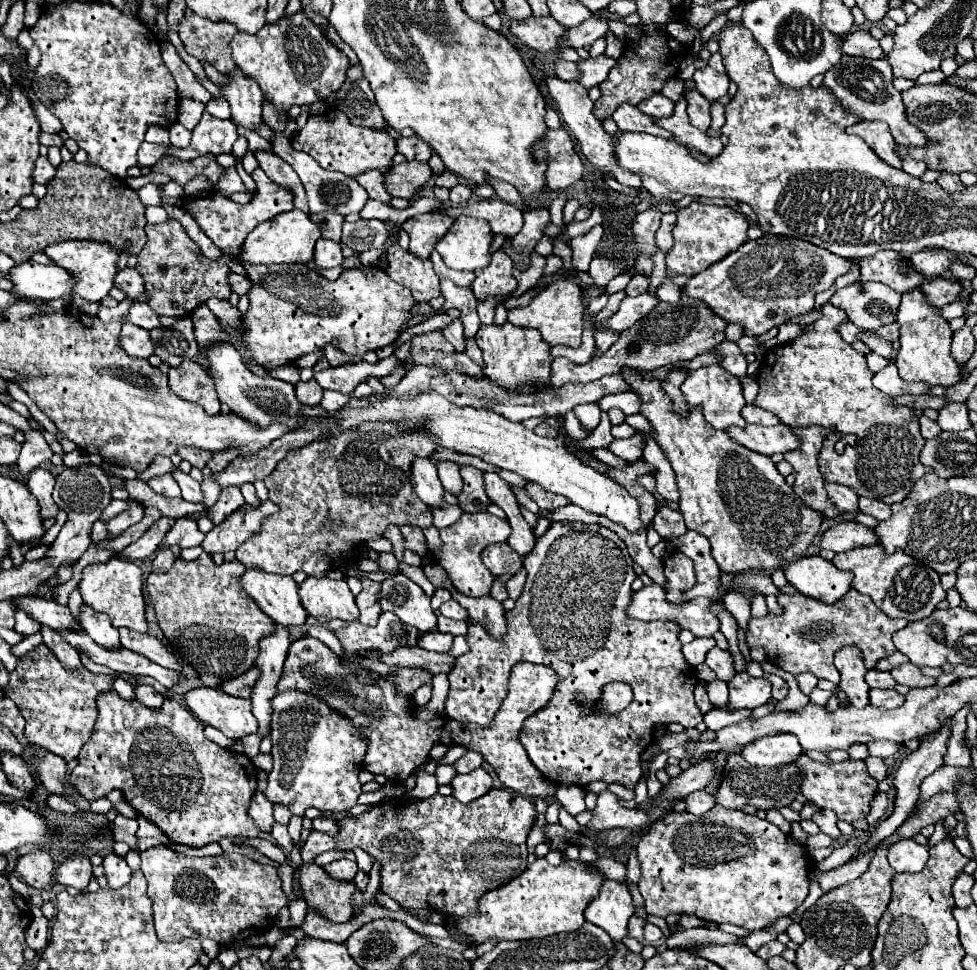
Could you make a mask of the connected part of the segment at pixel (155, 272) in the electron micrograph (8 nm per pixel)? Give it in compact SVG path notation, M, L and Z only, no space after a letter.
M167 220L163 224L147 224L145 226L145 234L147 234L147 244L141 250L141 254L137 256L137 272L143 276L145 280L145 294L147 294L147 304L153 308L153 312L157 312L159 316L187 316L191 314L197 306L205 304L209 298L219 298L219 300L229 300L231 296L231 288L227 282L229 276L229 268L227 262L231 260L229 254L223 254L221 260L209 260L201 254L199 246L185 234L183 226L177 220Z

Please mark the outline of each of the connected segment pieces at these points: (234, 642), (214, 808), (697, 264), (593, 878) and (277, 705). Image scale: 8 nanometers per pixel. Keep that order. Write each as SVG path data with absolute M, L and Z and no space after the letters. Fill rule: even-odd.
M203 552L197 560L187 562L179 558L169 572L151 572L147 578L147 592L155 606L157 622L161 630L169 638L175 654L197 670L205 686L217 688L217 684L247 672L259 654L259 640L275 632L273 620L269 620L269 616L265 616L265 612L261 612L261 608L253 604L253 598L247 592L243 592L239 582L243 572L245 566L239 560L223 562L221 566L215 566L211 556Z
M103 692L97 698L99 718L89 742L77 756L77 768L71 772L69 784L89 802L107 796L111 790L121 790L125 800L149 822L153 822L175 844L207 846L221 838L257 838L259 828L249 818L247 808L257 788L257 770L253 762L237 752L229 752L203 734L203 722L175 700L165 700L159 710L151 710L137 700L127 702L117 692Z
M689 204L677 212L677 224L673 228L673 246L667 252L667 270L671 274L695 276L697 272L707 270L711 264L723 260L735 252L741 244L747 242L749 222L743 214L727 206L707 206L707 204Z
M537 858L527 870L503 884L501 888L489 890L481 896L479 908L473 916L449 918L447 930L451 938L467 946L481 946L489 940L539 940L559 932L571 932L581 928L585 922L583 910L589 900L593 900L603 884L603 876L597 872L583 870L583 862L563 862L561 866L551 866L545 858ZM457 932L465 934L467 940L457 938Z
M299 690L279 692L271 704L273 772L265 790L267 800L271 804L283 804L295 816L303 816L309 806L321 812L343 812L355 806L361 794L357 776L363 768L367 748L367 740L361 738L359 730L323 700Z

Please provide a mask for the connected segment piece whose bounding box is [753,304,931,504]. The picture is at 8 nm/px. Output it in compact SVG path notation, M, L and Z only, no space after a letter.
M833 304L823 306L823 316L811 324L805 326L805 334L795 338L793 342L773 348L765 354L761 368L757 372L757 384L759 394L755 398L755 406L773 412L783 424L789 426L823 426L835 432L845 432L851 436L857 436L855 446L845 446L845 452L841 456L818 456L819 472L827 482L843 484L857 492L857 496L867 496L873 500L881 500L885 504L901 502L913 488L913 484L925 476L931 468L923 466L919 462L919 452L925 444L921 432L919 432L919 418L913 414L907 406L891 406L889 396L873 388L871 378L873 372L867 368L865 356L851 348L851 344L843 342L837 328L843 320L847 320L845 312L835 308Z

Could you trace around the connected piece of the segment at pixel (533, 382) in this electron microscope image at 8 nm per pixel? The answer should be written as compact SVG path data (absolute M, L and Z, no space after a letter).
M509 322L505 326L485 326L479 328L477 346L483 352L483 376L497 382L501 388L517 390L521 386L529 386L535 392L539 386L549 386L551 382L551 346L537 336L531 328L517 328Z

